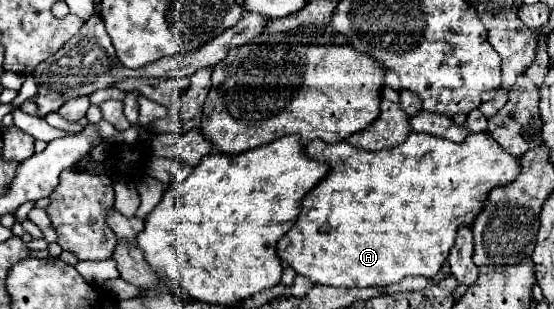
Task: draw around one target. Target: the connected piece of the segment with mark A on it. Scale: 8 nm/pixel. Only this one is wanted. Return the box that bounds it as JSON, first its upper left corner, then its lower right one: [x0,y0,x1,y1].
[277,132,521,288]

